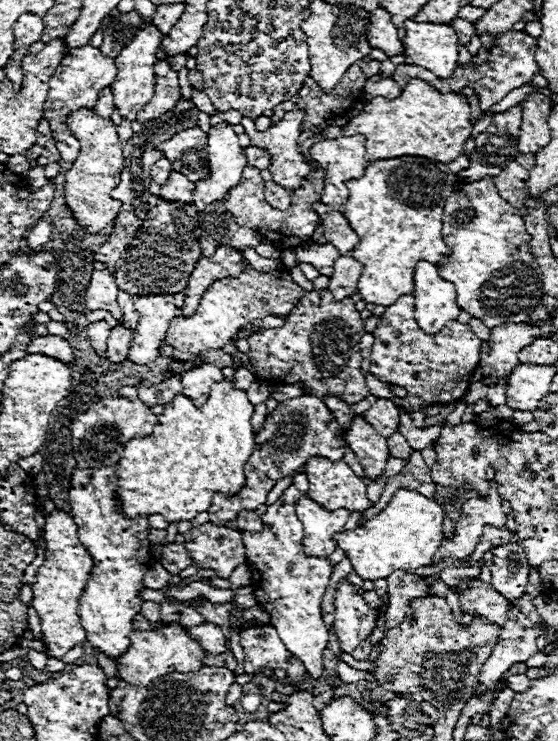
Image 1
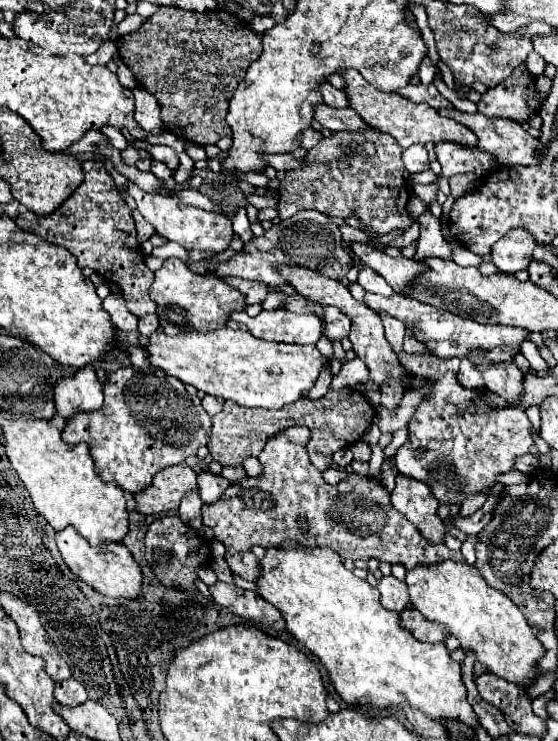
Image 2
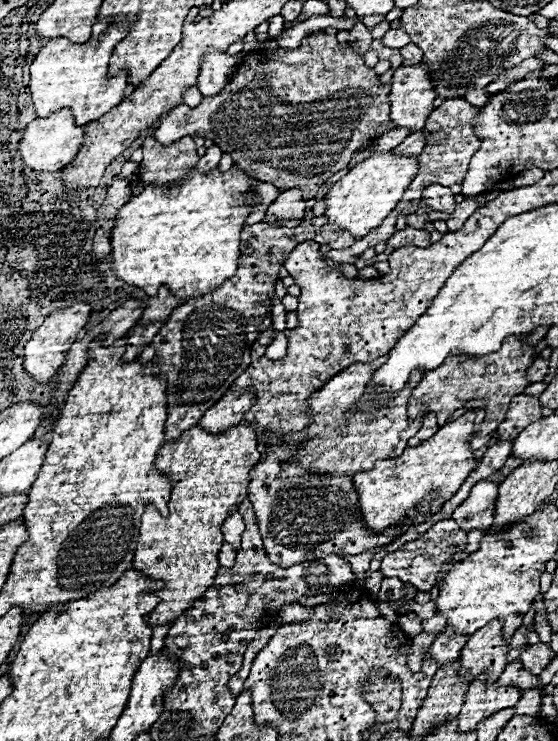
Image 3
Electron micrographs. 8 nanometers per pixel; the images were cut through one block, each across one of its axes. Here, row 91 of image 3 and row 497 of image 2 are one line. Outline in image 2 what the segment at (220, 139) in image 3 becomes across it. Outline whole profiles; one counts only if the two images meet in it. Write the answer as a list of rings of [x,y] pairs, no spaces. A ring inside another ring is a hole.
[[[290,426],[276,436],[272,436],[258,460],[262,462],[264,474],[258,478],[244,478],[242,482],[230,484],[226,494],[222,496],[222,502],[216,502],[214,506],[202,506],[202,520],[208,528],[214,530],[216,540],[220,540],[226,546],[228,554],[242,554],[250,552],[252,546],[282,546],[284,544],[296,544],[296,546],[308,546],[308,548],[332,548],[342,560],[364,560],[370,558],[386,560],[390,564],[402,562],[406,570],[416,568],[418,564],[430,566],[440,564],[446,560],[462,560],[460,552],[452,552],[446,544],[430,544],[422,538],[422,534],[406,520],[402,514],[398,514],[390,502],[390,492],[372,478],[362,476],[348,476],[346,480],[338,482],[336,486],[330,486],[324,482],[322,472],[316,470],[308,458],[306,444],[310,440],[310,430],[306,426]]]

